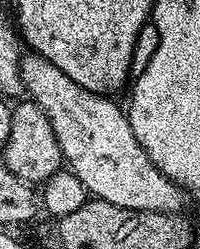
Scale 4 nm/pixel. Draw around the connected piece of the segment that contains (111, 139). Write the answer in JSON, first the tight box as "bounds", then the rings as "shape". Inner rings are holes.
{"bounds":[18,53,182,213],"shape":[[[26,53],[21,56],[18,73],[22,76],[23,89],[29,102],[35,103],[48,117],[52,125],[52,133],[56,133],[56,141],[60,141],[60,149],[65,166],[86,186],[87,192],[95,199],[103,199],[112,205],[120,205],[127,213],[132,211],[176,211],[181,212],[182,188],[176,186],[166,174],[148,157],[148,153],[136,141],[136,133],[132,133],[129,114],[113,103],[113,98],[97,95],[94,91],[84,89],[68,77],[68,73],[60,73],[56,65],[43,55]]]}

